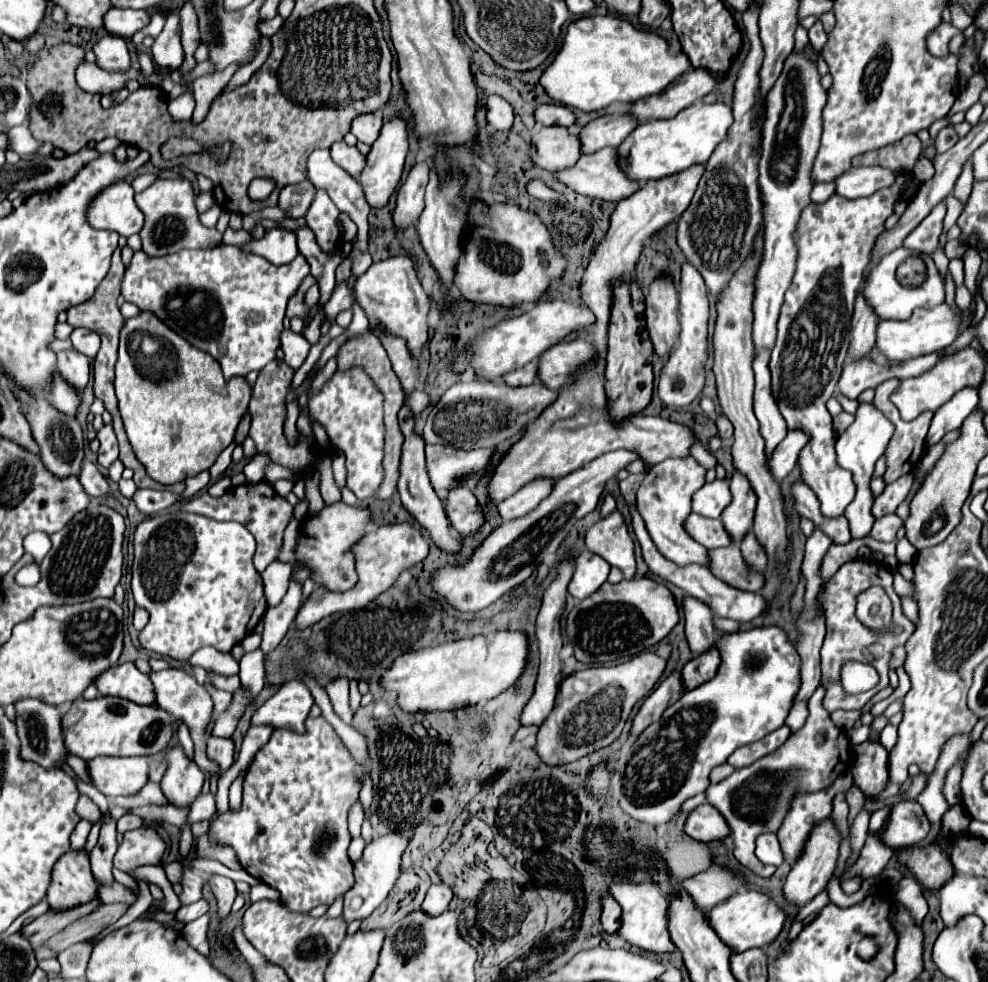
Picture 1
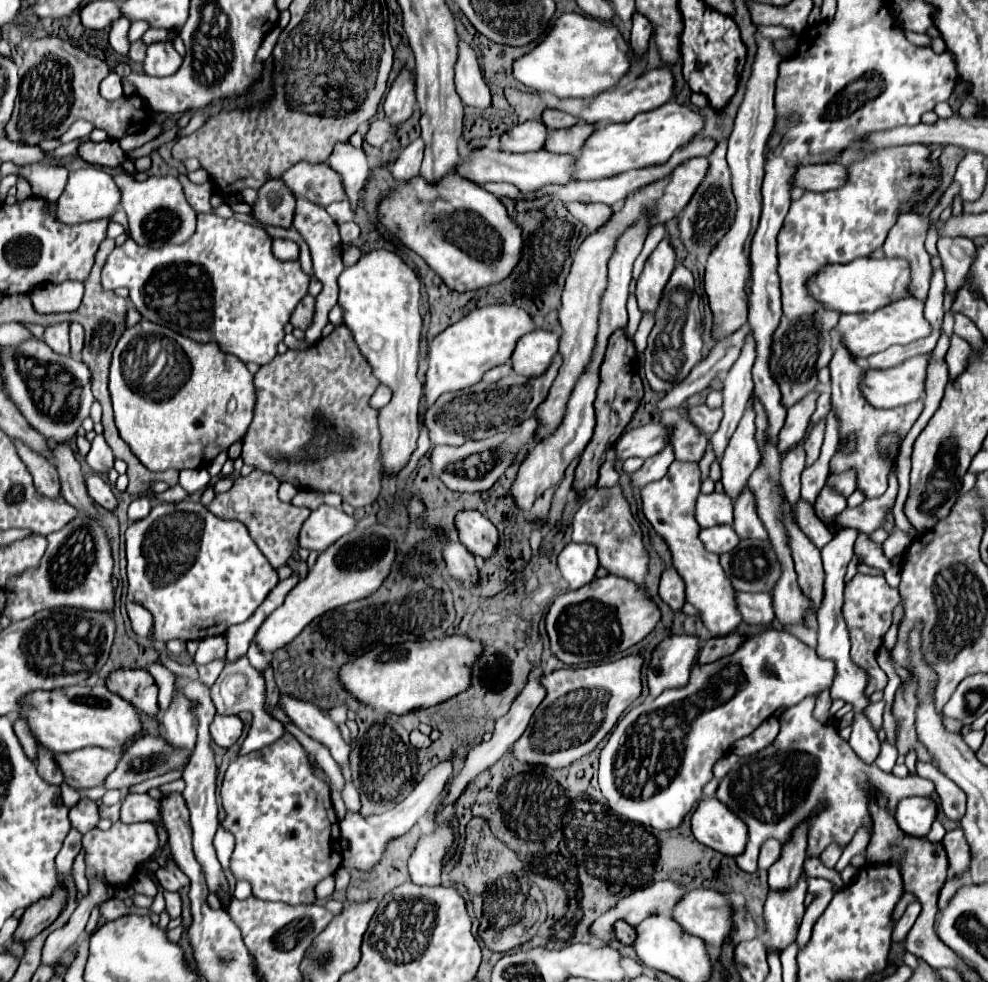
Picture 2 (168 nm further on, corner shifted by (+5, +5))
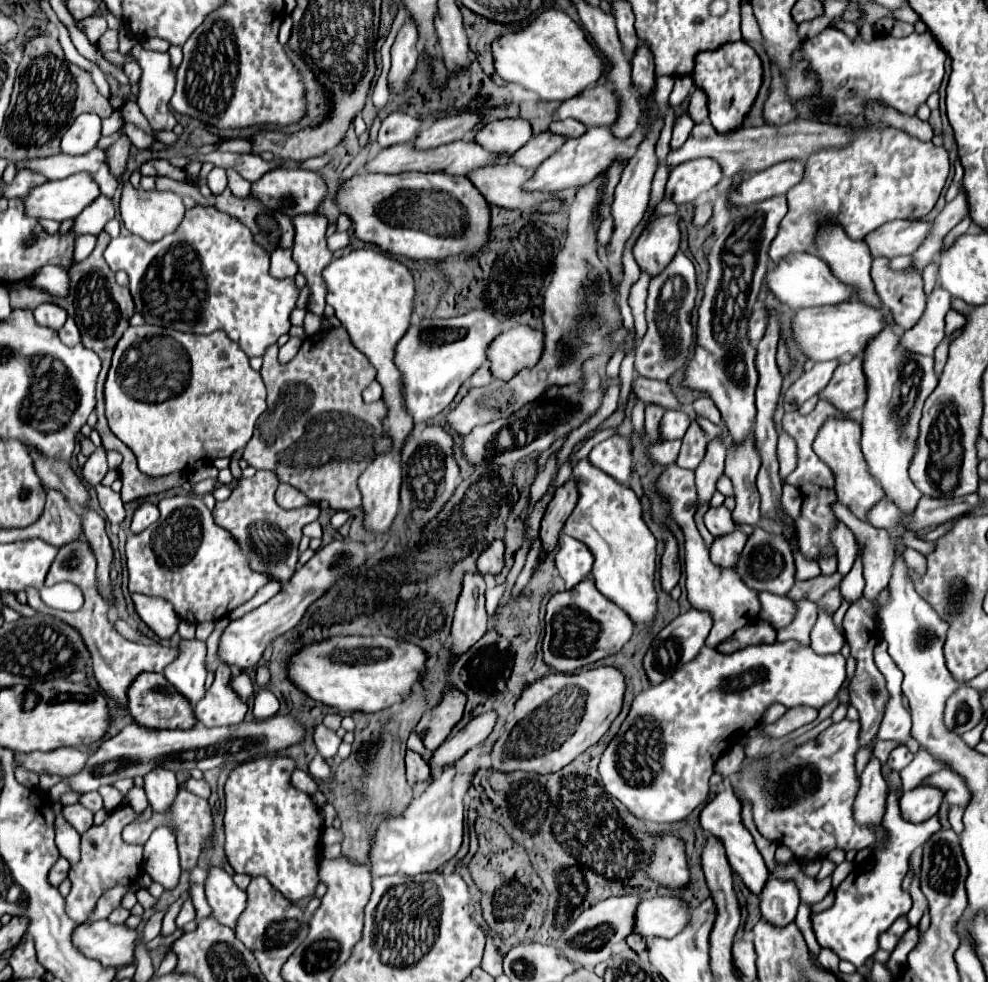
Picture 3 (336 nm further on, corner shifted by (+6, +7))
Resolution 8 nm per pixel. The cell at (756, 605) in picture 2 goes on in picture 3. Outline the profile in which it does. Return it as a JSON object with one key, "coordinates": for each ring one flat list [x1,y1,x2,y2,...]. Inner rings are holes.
{"coordinates":[[769,591,759,593,759,599,761,599,759,617,763,621,769,621,775,629,783,629,793,621,793,615,797,613,797,603,793,603,793,599,783,595,771,595]]}

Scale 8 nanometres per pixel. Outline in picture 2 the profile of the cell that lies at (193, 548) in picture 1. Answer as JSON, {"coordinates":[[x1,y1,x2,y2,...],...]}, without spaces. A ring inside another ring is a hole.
{"coordinates":[[184,499,180,503,158,503,150,515,126,529,128,557,128,601,144,605,152,617,152,641,200,641,224,635,228,627,246,621,276,587,276,569,266,561,252,541,246,525,236,519,214,517,202,503]]}

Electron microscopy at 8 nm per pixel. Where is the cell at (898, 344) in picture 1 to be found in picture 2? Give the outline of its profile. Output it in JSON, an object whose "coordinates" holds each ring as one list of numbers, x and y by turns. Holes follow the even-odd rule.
{"coordinates":[[906,297,902,301,894,301,894,305,886,305,886,309,878,309,874,313,856,313,856,315,844,315,840,317,838,329,834,333,846,343,846,347,852,351,858,359,868,359,874,353,886,351,892,345,908,345,916,339,928,337,932,333,930,323,924,319,924,301,916,297]]}

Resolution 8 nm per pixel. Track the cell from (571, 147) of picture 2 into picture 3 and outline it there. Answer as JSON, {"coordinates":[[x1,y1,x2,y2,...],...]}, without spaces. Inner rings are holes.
{"coordinates":[[549,131,533,135,527,145,523,145,517,153,513,153,509,157,511,163,517,163,525,169,537,169,541,165,541,161,545,161,557,147,561,147,561,143,565,141,565,137,561,135,553,135]]}

